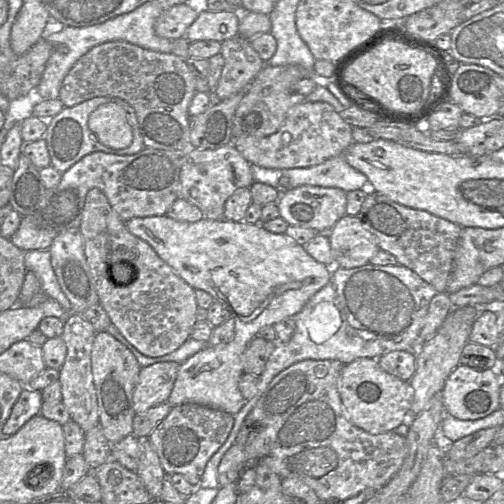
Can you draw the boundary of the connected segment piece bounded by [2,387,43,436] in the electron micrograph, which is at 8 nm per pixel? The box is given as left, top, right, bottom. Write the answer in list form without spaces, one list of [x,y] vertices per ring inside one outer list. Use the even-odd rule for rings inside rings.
[[[24,387],[3,427],[3,436],[11,436],[15,434],[27,421],[34,416],[39,415],[42,403],[43,399],[41,391],[31,390],[28,387]]]

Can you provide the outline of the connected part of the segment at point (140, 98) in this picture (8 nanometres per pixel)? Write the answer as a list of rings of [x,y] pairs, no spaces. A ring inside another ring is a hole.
[[[121,40],[110,41],[93,47],[79,58],[63,79],[58,99],[64,107],[72,107],[94,97],[121,98],[135,111],[145,147],[184,152],[190,148],[188,108],[196,93],[196,81],[186,59],[172,52],[153,51]]]

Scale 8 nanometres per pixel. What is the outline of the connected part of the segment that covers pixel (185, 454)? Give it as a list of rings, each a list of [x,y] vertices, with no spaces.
[[[183,404],[172,407],[145,440],[157,453],[167,476],[180,474],[197,488],[207,462],[227,440],[233,425],[234,415],[198,404]]]

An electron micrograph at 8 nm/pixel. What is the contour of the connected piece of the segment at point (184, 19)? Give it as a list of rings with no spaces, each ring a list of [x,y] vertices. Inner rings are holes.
[[[186,3],[164,10],[154,24],[155,33],[163,38],[175,40],[184,37],[198,12]]]

